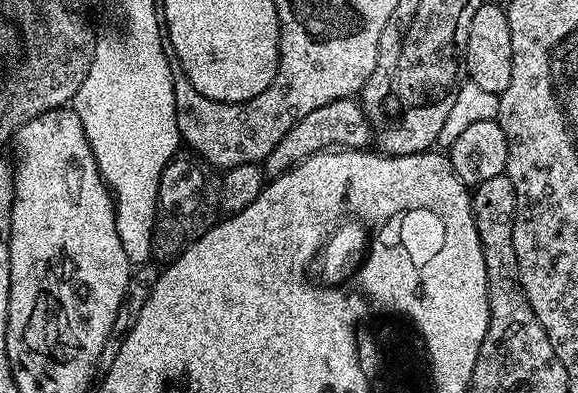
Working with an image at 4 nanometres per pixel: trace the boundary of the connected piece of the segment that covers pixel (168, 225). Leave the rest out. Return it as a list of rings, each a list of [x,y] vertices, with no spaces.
[[[202,158],[190,159],[172,160],[165,166],[159,179],[159,205],[155,207],[155,229],[151,239],[151,250],[156,261],[174,260],[216,223],[217,215],[215,216],[215,208],[211,205],[211,200],[220,199],[220,173]]]

